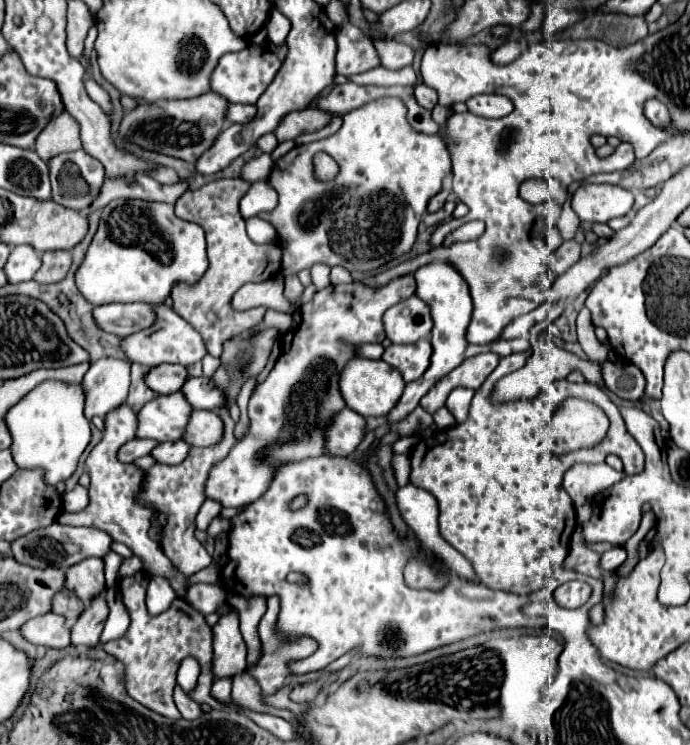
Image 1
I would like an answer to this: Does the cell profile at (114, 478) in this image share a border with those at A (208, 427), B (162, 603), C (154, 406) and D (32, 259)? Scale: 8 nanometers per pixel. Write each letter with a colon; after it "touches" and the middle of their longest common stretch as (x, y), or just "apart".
A: apart
B: touches (169, 583)
C: touches (137, 424)
D: apart

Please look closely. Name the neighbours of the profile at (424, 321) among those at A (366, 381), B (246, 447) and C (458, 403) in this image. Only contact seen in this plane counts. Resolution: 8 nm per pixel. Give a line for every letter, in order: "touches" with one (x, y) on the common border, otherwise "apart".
A: apart
B: touches (388, 309)
C: apart

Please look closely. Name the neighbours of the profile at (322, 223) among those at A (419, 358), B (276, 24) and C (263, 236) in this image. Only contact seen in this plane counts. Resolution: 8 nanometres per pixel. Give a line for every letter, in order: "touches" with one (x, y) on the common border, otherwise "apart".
A: apart
B: apart
C: touches (270, 224)

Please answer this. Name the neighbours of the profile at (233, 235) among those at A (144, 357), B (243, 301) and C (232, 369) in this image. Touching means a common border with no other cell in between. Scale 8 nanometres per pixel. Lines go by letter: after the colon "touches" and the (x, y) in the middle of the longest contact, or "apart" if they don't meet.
A: touches (192, 328)
B: touches (249, 308)
C: touches (226, 342)

